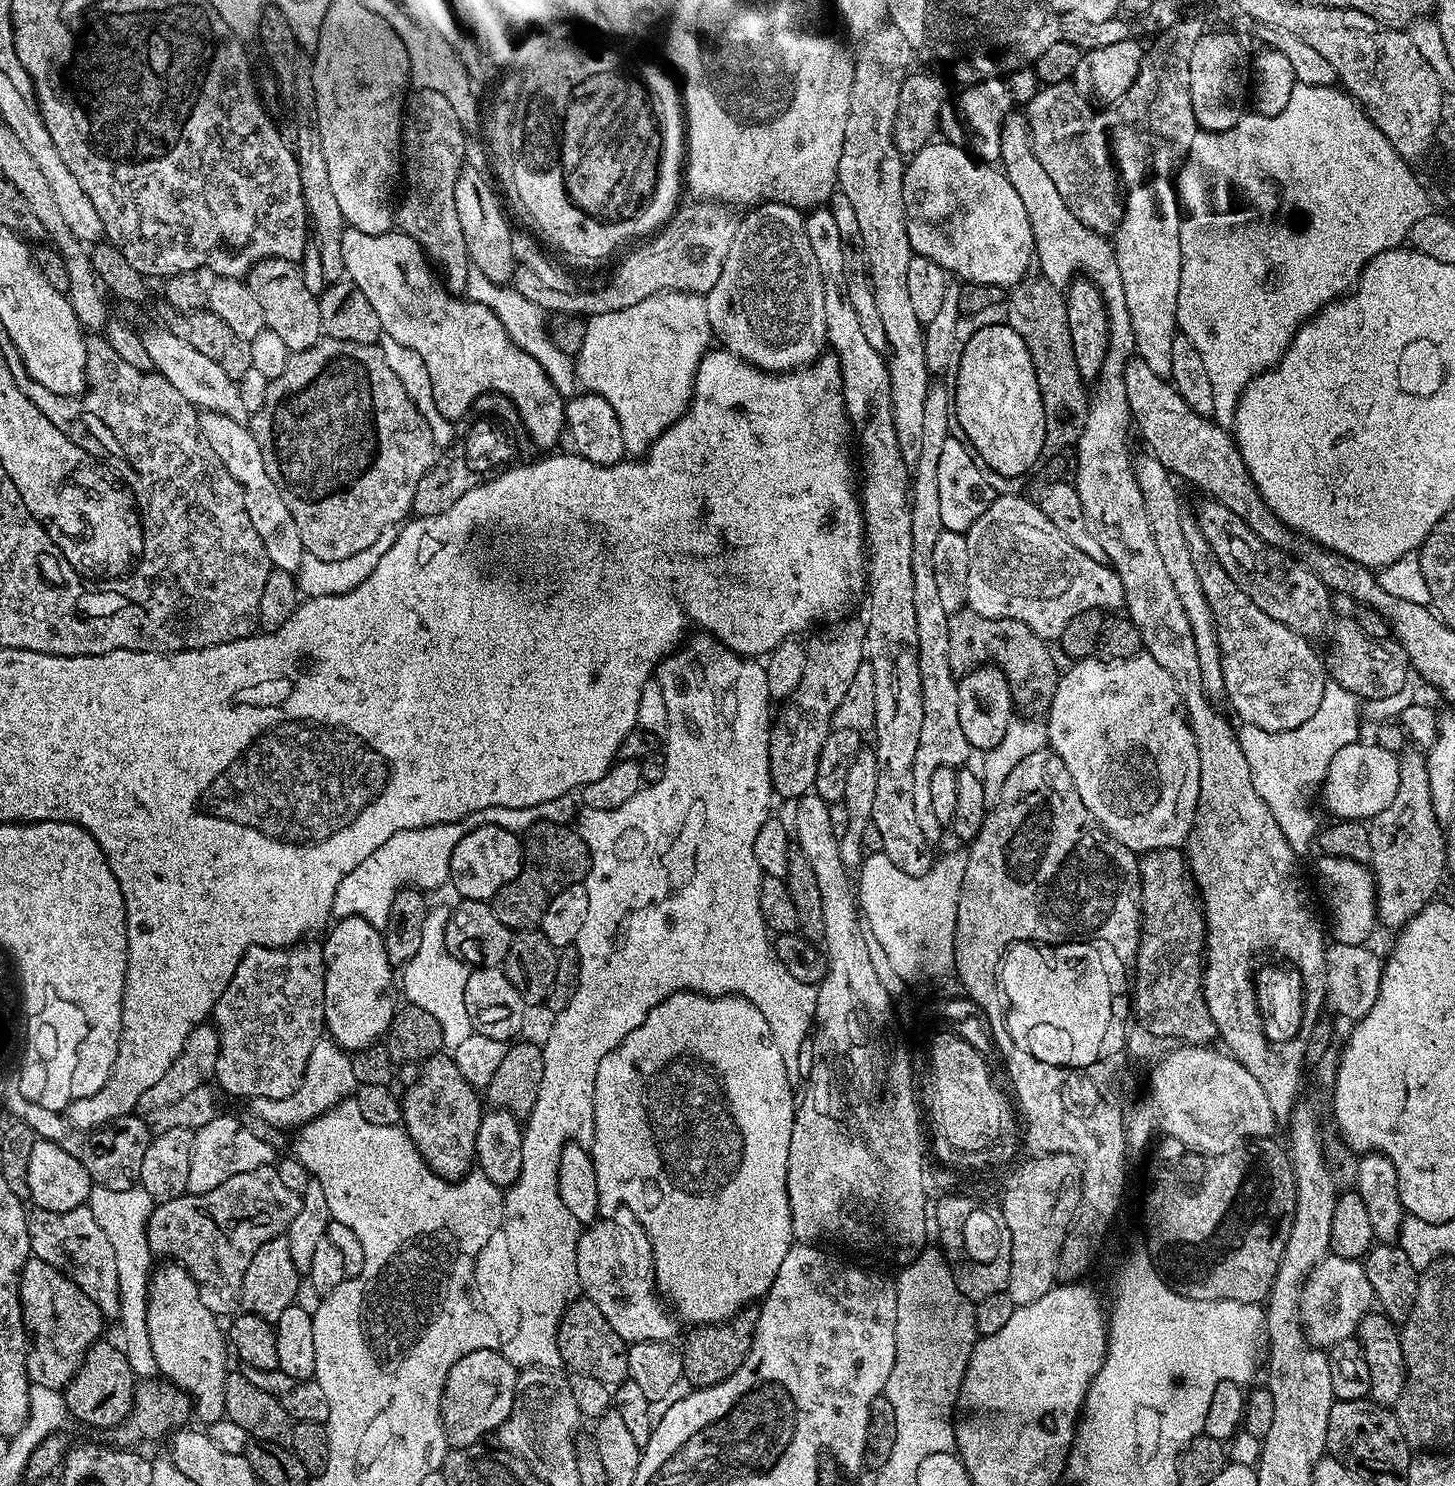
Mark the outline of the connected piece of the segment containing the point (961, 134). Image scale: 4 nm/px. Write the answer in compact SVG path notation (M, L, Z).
M1020 69L1009 75L1008 80L997 78L995 80L982 79L979 83L973 83L965 87L964 93L956 100L956 108L952 102L945 103L940 110L939 131L944 132L943 139L950 144L957 144L964 149L969 156L981 162L996 162L1000 159L1000 130L1004 126L1004 120L1013 111L1012 96L1027 104L1032 100L1038 90L1038 81L1031 69Z

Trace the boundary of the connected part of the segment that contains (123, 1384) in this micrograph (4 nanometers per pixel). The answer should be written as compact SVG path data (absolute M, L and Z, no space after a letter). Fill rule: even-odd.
M101 1338L88 1347L76 1377L62 1389L69 1417L73 1421L81 1420L92 1428L111 1430L130 1414L137 1383L138 1377L132 1371L123 1347L116 1345L115 1348L107 1338Z

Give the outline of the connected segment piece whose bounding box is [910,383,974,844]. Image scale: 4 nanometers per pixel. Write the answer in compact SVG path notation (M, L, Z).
M933 383L929 387L928 393L926 394L926 406L922 410L922 454L918 454L918 462L914 465L914 473L910 480L910 499L912 501L912 509L910 510L910 535L914 541L914 618L918 618L918 670L922 674L922 734L918 738L918 754L914 754L914 814L917 815L918 826L921 827L922 834L925 834L927 840L931 844L938 843L937 841L941 838L942 832L944 832L944 826L938 818L935 817L935 811L931 805L931 787L930 778L934 775L934 770L938 770L938 766L946 766L947 768L956 768L964 764L968 760L968 755L973 755L974 749L966 742L966 734L962 734L962 722L958 722L958 680L957 677L952 675L950 670L950 634L948 633L948 617L950 613L942 607L942 601L940 601L938 595L938 586L936 579L934 578L934 544L938 542L938 534L945 532L942 526L942 510L938 503L938 462L942 455L942 445L946 443L946 438L950 434L950 428L948 428L948 420L950 424L950 417L954 412L954 400L948 392L943 388L942 385Z

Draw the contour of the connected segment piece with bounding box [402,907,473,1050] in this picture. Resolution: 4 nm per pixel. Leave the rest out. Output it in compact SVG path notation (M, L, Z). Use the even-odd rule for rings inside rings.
M433 907L429 911L422 929L422 942L419 944L419 949L415 951L414 958L410 958L402 968L402 973L404 973L402 996L407 1003L422 1006L422 1010L427 1010L438 1021L438 1026L442 1026L444 1048L453 1050L466 1038L470 1038L473 1030L470 1014L466 1014L466 978L470 968L446 950L444 935L448 913L447 907Z

